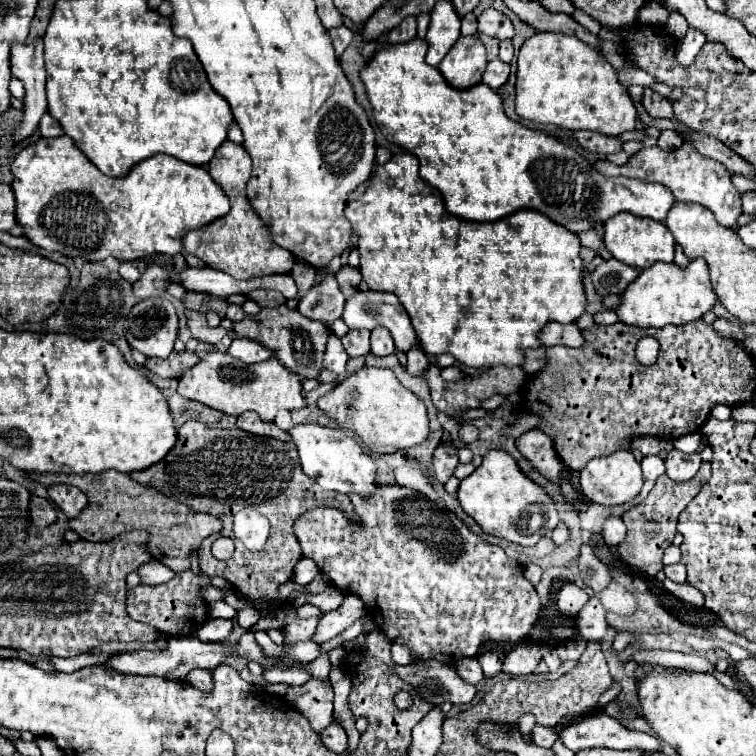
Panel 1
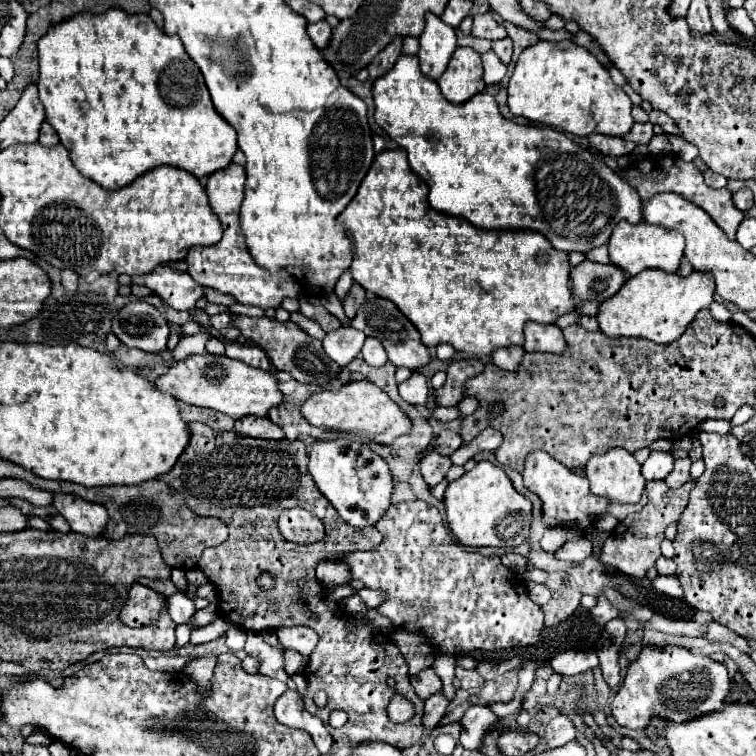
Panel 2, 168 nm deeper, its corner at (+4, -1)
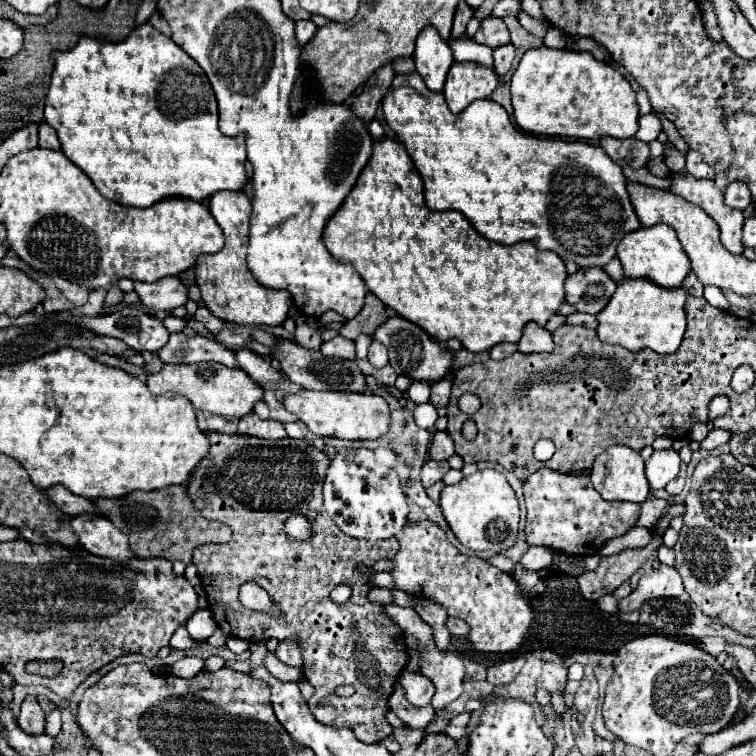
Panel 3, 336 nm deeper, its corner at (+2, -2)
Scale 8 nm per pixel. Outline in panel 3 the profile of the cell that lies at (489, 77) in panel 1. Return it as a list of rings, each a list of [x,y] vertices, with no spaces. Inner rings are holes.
[[[458,38],[452,40],[452,50],[454,50],[454,60],[456,62],[476,62],[482,66],[492,68],[492,48],[474,42],[472,38]]]

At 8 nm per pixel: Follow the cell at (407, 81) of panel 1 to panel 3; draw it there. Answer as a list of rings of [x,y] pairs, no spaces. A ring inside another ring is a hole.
[[[416,72],[394,78],[382,100],[382,110],[424,180],[424,198],[430,210],[462,212],[478,234],[492,242],[516,244],[528,240],[540,250],[556,252],[562,260],[574,260],[580,268],[602,268],[616,256],[616,246],[624,234],[640,228],[626,192],[628,180],[600,146],[526,134],[510,122],[506,110],[494,100],[476,100],[460,114],[452,114],[442,92],[428,90]]]

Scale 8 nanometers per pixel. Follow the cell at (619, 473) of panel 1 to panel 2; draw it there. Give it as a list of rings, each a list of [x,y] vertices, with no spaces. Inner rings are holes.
[[[622,447],[610,449],[604,455],[594,455],[586,463],[586,477],[594,495],[618,503],[638,503],[646,479],[640,473],[640,463]]]

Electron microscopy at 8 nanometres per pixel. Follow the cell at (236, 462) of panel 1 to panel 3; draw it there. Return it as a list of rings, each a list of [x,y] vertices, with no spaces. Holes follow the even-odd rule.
[[[204,432],[204,434],[210,440],[210,452],[198,462],[198,466],[190,474],[186,490],[196,510],[200,510],[204,518],[220,520],[232,528],[232,540],[228,544],[200,546],[198,552],[194,552],[194,564],[204,584],[214,620],[218,622],[222,632],[226,632],[226,636],[240,636],[242,640],[248,640],[248,642],[270,640],[270,638],[286,640],[292,634],[302,636],[302,646],[304,646],[302,674],[314,686],[314,696],[308,702],[314,718],[328,726],[350,728],[362,742],[368,742],[368,744],[382,742],[392,734],[392,726],[386,720],[386,712],[390,710],[388,698],[392,694],[394,682],[398,680],[398,676],[402,674],[408,662],[408,654],[406,654],[406,644],[402,642],[404,632],[398,628],[398,624],[392,622],[380,610],[382,604],[374,604],[366,600],[366,594],[370,590],[368,586],[370,578],[360,578],[356,574],[356,566],[366,564],[372,568],[374,562],[386,556],[394,556],[398,550],[398,540],[396,538],[376,540],[372,546],[368,540],[348,538],[332,522],[332,518],[316,520],[316,516],[322,516],[324,512],[322,482],[330,464],[330,458],[322,450],[314,446],[304,446],[302,442],[294,442],[294,440],[266,442],[254,436],[240,436],[240,434],[232,434],[232,436],[218,434],[218,432]],[[290,512],[308,514],[314,526],[314,536],[310,540],[296,542],[296,540],[284,538],[282,524]],[[244,582],[256,582],[264,590],[268,590],[270,596],[280,606],[280,610],[284,612],[284,616],[270,618],[264,612],[246,610],[238,600],[238,588]],[[336,584],[346,584],[352,588],[352,596],[348,602],[336,604],[330,600],[330,592],[336,588]],[[344,684],[354,686],[356,692],[348,698],[332,696],[330,702],[322,704],[324,694],[334,694],[334,690]]]

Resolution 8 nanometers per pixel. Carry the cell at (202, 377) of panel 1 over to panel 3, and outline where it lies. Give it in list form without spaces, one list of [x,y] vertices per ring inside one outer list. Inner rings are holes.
[[[198,362],[196,366],[176,366],[166,364],[158,374],[150,374],[146,380],[152,394],[174,392],[186,396],[196,410],[206,410],[220,416],[236,416],[242,418],[254,410],[254,404],[264,398],[264,390],[260,384],[252,382],[248,374],[240,368],[226,368],[218,362]]]

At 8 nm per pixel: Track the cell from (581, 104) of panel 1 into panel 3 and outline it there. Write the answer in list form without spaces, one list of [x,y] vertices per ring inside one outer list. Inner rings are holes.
[[[532,48],[510,82],[516,124],[540,136],[564,136],[574,140],[598,140],[602,136],[630,138],[638,130],[636,92],[612,66],[598,62],[588,52]]]

